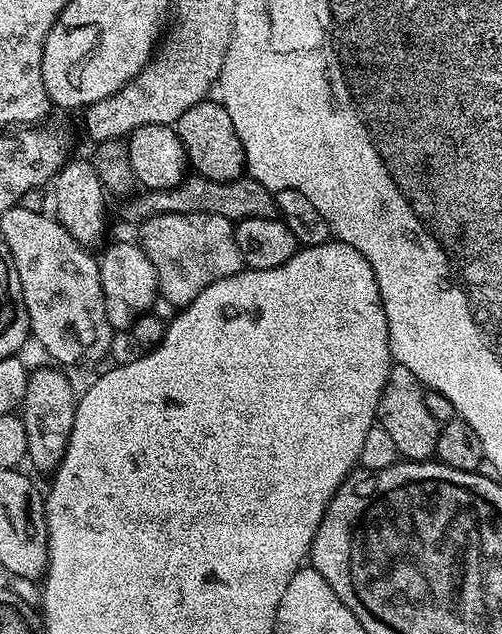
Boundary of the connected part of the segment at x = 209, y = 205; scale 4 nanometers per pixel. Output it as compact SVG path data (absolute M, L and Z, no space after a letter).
M198 175L184 177L180 185L174 185L172 189L156 189L136 196L136 201L128 200L127 213L136 217L139 223L148 217L156 217L162 213L204 213L205 215L221 215L233 223L249 219L269 219L276 216L275 194L271 190L261 187L252 177L246 175L235 181L214 181Z

